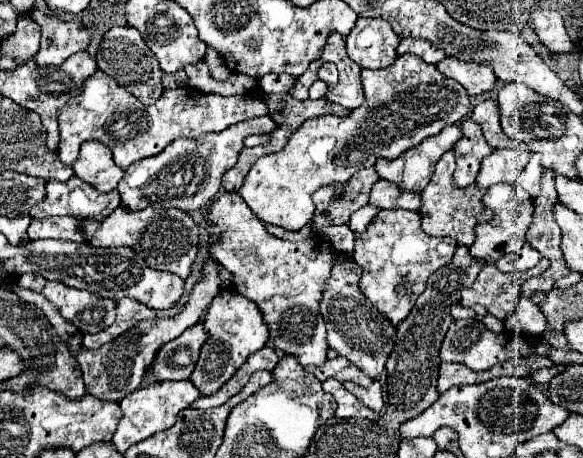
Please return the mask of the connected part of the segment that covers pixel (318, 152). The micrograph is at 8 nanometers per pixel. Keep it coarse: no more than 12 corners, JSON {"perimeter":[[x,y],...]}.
{"perimeter":[[412,53],[362,69],[364,103],[304,121],[236,191],[262,223],[314,217],[312,193],[396,159],[470,111]]}

